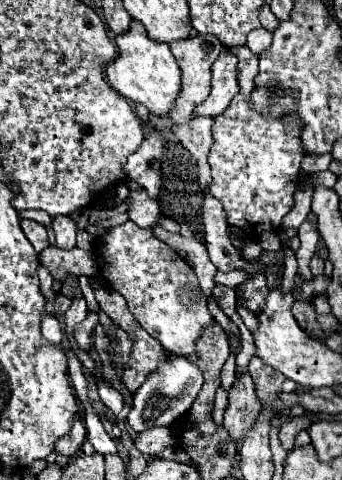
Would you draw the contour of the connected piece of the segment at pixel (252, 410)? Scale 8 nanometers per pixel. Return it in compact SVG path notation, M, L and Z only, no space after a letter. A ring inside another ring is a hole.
M241 372L235 376L235 382L229 390L229 406L225 410L223 426L237 442L241 442L249 426L255 422L257 414L259 400L255 398L255 384L249 372Z

